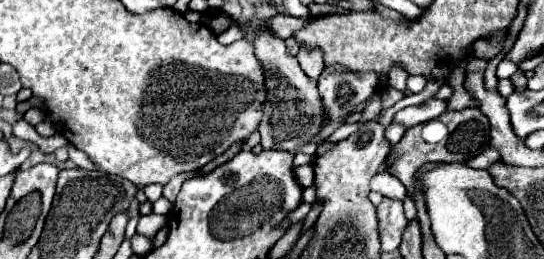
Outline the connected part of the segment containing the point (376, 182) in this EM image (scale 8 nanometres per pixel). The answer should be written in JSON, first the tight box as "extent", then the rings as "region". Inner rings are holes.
{"extent":[370,173,406,201],"region":[[[378,173],[376,177],[372,177],[370,187],[372,187],[372,191],[378,191],[390,199],[404,201],[404,197],[406,197],[404,185],[400,185],[400,181],[396,181],[396,177],[392,177],[390,173]]]}

